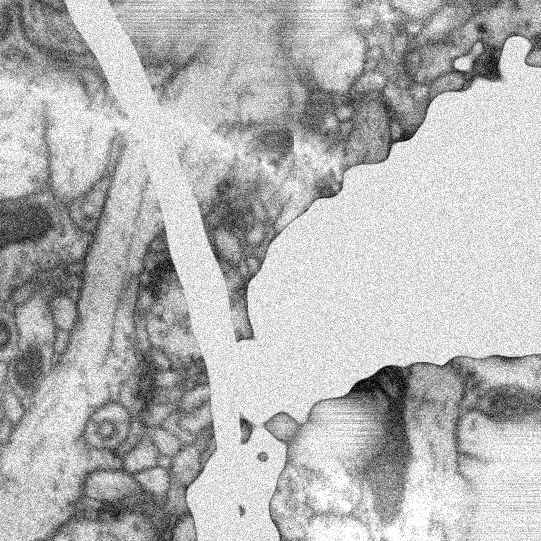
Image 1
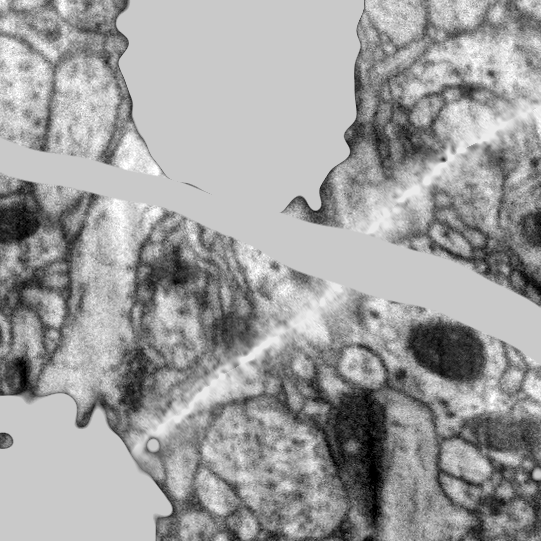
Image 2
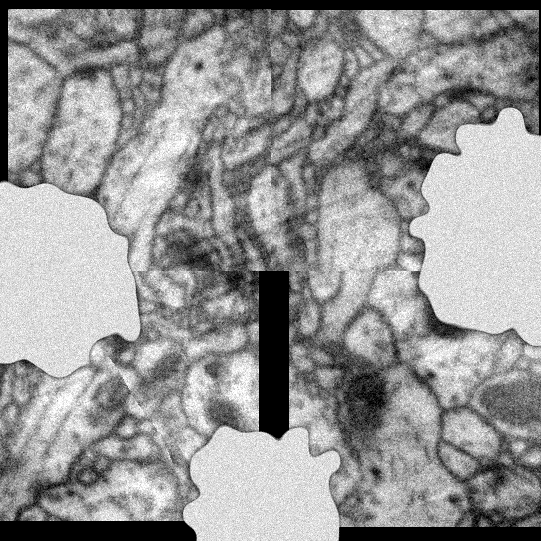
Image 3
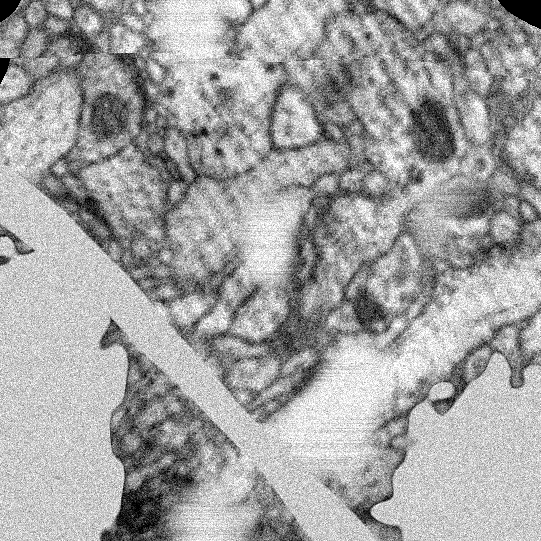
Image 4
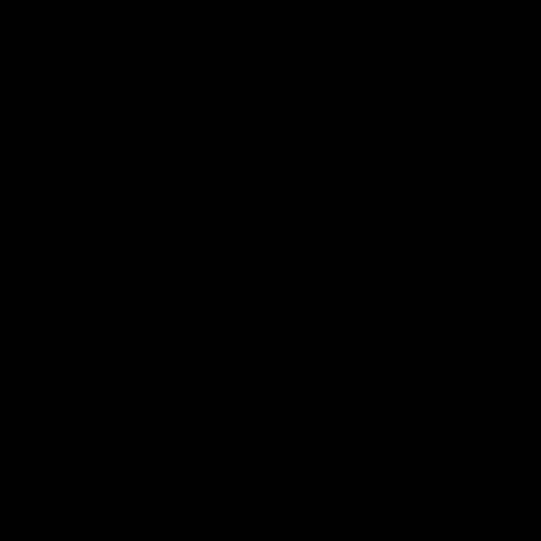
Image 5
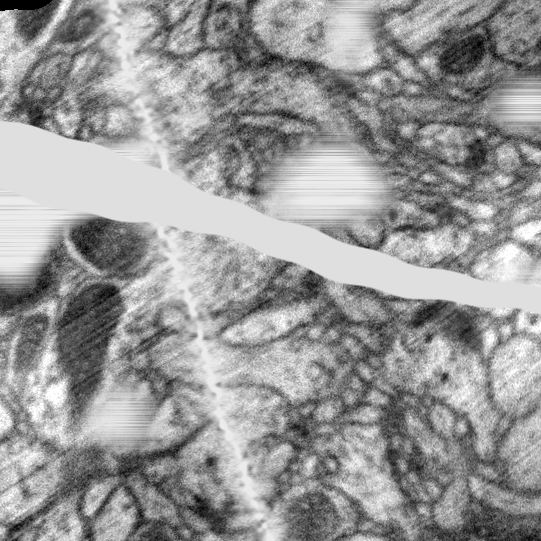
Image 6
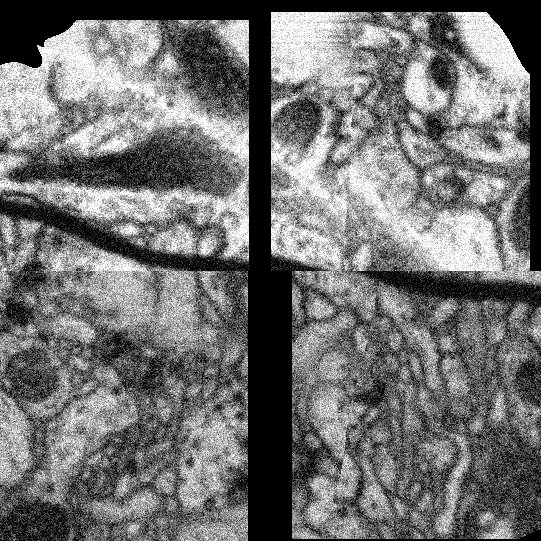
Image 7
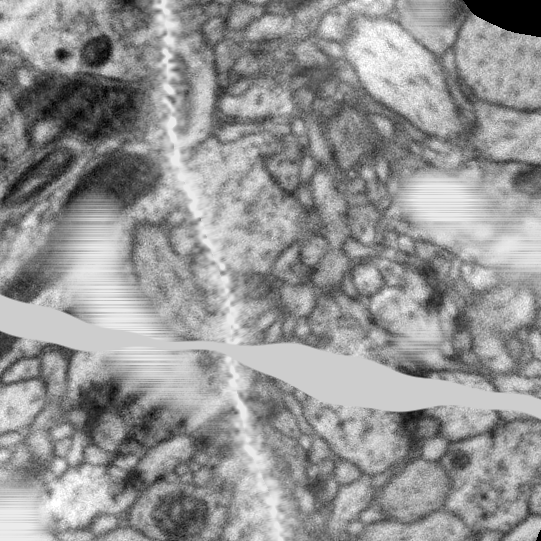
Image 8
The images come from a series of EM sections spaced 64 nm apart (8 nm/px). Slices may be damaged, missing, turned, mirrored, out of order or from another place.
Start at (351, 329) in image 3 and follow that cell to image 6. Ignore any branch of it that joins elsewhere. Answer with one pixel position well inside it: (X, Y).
(175, 421)

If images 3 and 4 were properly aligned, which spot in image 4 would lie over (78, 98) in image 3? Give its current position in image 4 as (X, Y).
(357, 505)

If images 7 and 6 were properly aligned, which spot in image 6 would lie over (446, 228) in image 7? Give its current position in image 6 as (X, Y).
(259, 29)

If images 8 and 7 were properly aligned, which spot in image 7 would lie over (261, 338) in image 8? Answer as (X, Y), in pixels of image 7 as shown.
(186, 337)

